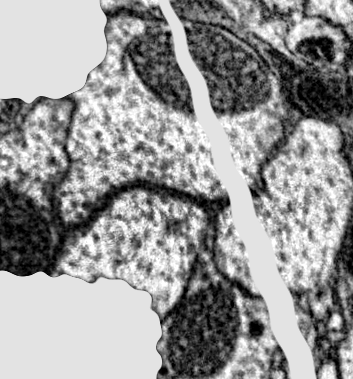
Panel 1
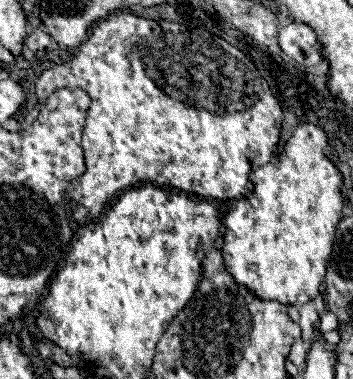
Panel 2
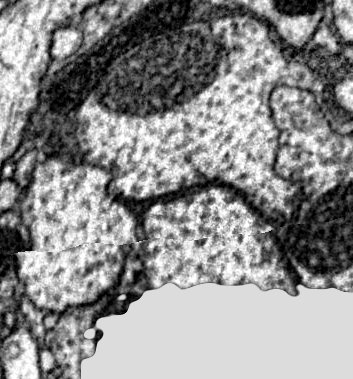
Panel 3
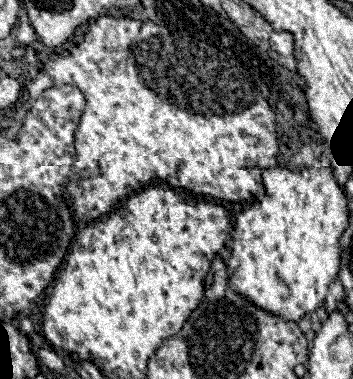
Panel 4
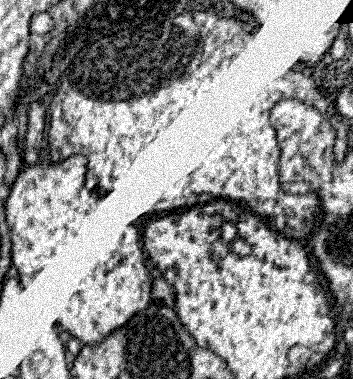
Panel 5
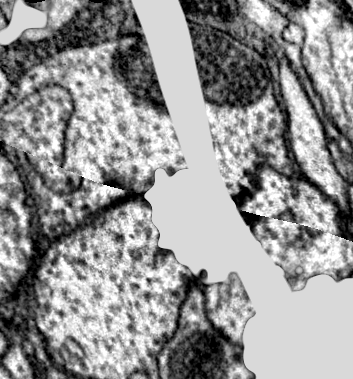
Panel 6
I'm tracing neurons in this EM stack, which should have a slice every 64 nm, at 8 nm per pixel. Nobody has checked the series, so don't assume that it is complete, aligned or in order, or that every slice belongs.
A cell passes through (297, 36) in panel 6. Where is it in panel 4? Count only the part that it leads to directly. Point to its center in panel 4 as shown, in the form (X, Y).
(282, 42)

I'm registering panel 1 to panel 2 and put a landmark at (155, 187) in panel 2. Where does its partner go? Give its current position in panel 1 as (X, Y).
(149, 189)

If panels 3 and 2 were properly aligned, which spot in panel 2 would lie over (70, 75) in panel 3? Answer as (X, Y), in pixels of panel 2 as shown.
(291, 75)

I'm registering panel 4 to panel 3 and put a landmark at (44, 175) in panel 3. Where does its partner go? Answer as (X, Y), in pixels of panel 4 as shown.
(327, 175)

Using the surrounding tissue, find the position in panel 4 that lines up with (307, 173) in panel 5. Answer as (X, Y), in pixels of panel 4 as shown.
(49, 159)

